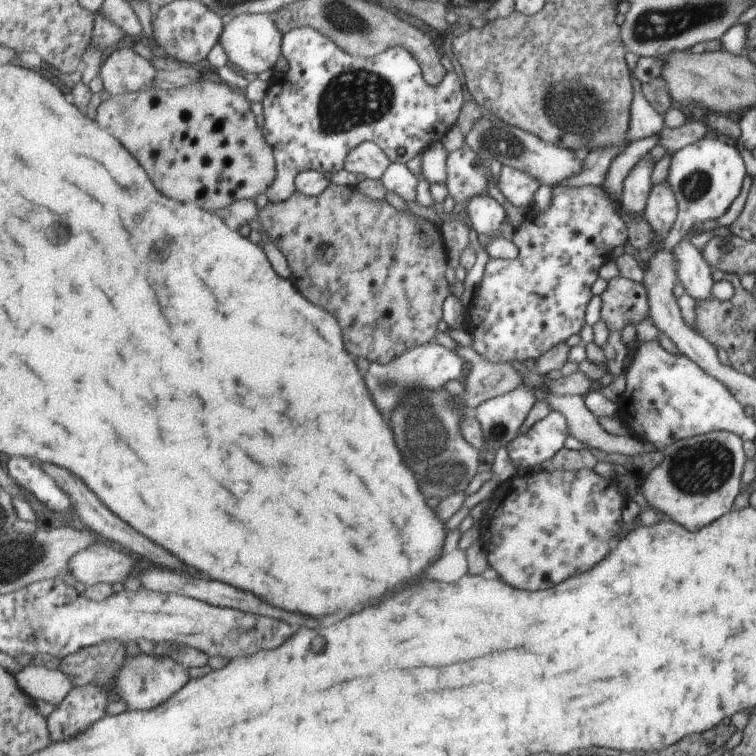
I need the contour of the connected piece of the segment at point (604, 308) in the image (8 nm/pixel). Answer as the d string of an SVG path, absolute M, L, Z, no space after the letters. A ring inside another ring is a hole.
M611 278L600 298L600 320L609 332L620 332L626 324L636 328L648 315L644 286L627 278Z

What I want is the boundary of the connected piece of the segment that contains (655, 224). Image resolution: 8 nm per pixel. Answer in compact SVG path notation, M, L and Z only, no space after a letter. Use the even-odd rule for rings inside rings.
M665 181L650 186L650 192L642 216L654 231L651 245L661 242L669 233L677 215L677 202L670 185Z

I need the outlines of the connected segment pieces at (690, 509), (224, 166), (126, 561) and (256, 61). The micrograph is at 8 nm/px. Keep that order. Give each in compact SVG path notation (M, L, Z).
M711 431L677 440L661 451L661 462L647 474L647 478L638 481L638 492L645 498L647 507L663 512L671 521L693 530L699 530L729 512L739 494L741 470L744 470L745 454L740 437L731 432Z
M203 76L201 82L183 88L165 90L154 86L139 92L111 96L98 106L93 120L99 124L99 130L107 130L133 153L135 160L145 167L165 196L204 204L214 213L235 200L255 200L259 194L266 194L277 180L276 153L265 136L262 117L253 114L253 104L250 103L249 96L239 92L235 86L227 82L211 82Z
M94 544L71 558L69 571L87 587L97 583L124 583L127 578L139 573L135 567L137 563L138 559L129 552Z
M241 14L236 16L225 27L220 36L220 45L225 50L228 60L245 73L267 76L277 64L281 55L282 33L278 31L276 21L270 14Z

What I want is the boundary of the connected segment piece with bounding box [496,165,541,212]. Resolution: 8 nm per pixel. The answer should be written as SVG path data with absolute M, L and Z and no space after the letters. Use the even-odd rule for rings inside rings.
M502 165L499 172L497 188L513 206L527 212L531 209L533 195L541 184L528 173Z

